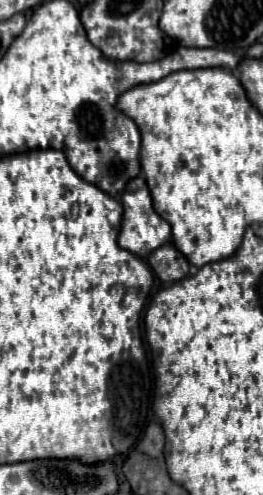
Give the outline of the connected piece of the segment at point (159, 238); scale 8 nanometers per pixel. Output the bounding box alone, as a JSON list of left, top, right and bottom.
[119,177,171,257]

